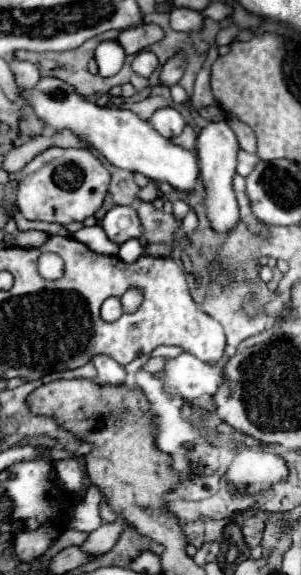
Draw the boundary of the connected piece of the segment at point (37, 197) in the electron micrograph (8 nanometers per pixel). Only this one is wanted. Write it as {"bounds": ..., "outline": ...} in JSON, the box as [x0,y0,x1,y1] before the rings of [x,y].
{"bounds":[16,148,110,224],"outline":[[[48,148],[28,162],[18,172],[16,204],[22,206],[22,216],[26,220],[42,220],[56,224],[84,222],[84,218],[94,216],[102,206],[108,192],[110,174],[102,162],[86,148]]]}

